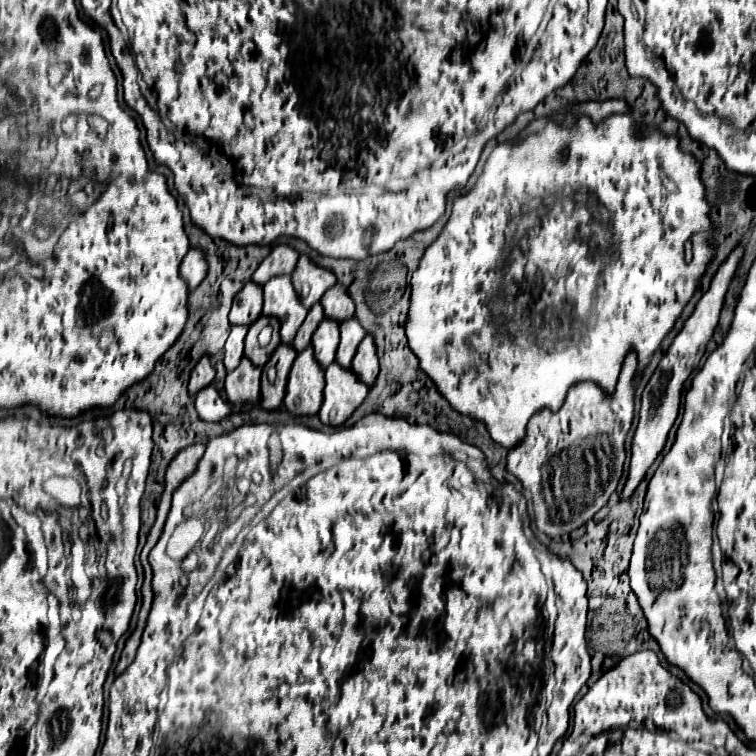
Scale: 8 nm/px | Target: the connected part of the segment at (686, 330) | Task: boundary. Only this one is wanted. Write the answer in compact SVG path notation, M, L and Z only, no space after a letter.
M736 247L730 257L720 265L718 273L714 275L710 289L704 293L704 297L698 301L694 313L686 319L682 331L674 337L670 349L666 351L666 355L662 357L662 361L658 363L656 371L652 373L648 385L642 391L642 407L640 407L640 419L638 419L638 427L636 433L632 437L632 457L630 457L630 469L628 469L628 479L626 485L620 493L620 501L628 501L632 497L632 493L636 491L636 487L640 485L640 481L644 479L644 475L648 473L648 469L652 467L652 463L656 461L656 457L660 455L660 451L666 445L668 439L668 431L674 425L676 417L678 417L678 409L680 409L680 393L684 387L684 381L690 377L690 373L698 367L704 349L708 345L708 341L712 339L714 327L718 323L720 311L722 311L722 303L724 303L724 295L726 289L732 281L732 275L742 259L742 247Z

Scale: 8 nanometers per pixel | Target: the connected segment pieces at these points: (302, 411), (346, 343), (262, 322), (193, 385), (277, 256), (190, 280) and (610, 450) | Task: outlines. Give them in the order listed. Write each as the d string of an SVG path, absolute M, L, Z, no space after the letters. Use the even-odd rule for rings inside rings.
M308 345L294 361L288 375L284 407L292 415L316 415L322 405L324 371L314 357L312 345Z
M352 317L352 319L340 323L340 335L342 335L342 339L340 339L340 345L336 351L336 363L344 369L350 369L352 357L356 355L360 341L366 337L366 331L360 327L356 317Z
M260 317L256 323L252 323L252 327L248 329L248 335L246 335L246 349L244 349L244 355L256 365L256 367L264 367L268 363L268 357L272 355L272 351L280 345L280 321L274 319L274 317ZM266 325L272 325L274 327L274 335L272 335L272 341L270 341L270 347L260 347L258 345L258 333L262 331L262 327Z
M204 355L204 357L200 359L200 363L194 367L192 375L190 375L190 383L188 383L188 391L190 391L190 395L194 397L200 389L212 385L214 375L216 375L216 371L214 371L214 367L212 367L212 363L210 363L210 357Z
M276 245L272 249L272 253L256 269L256 273L252 275L252 281L256 281L258 285L266 285L272 277L292 275L292 271L296 269L298 257L300 257L298 251L294 251L292 247L288 247L288 245Z
M190 249L188 255L184 257L182 265L180 265L180 273L186 279L188 287L196 289L208 273L208 263L204 261L204 251L202 249Z
M630 355L622 367L616 391L612 397L604 397L604 391L594 383L578 383L570 389L560 411L540 411L530 423L524 441L508 453L508 471L514 473L524 489L532 493L534 501L534 521L538 531L548 537L560 537L570 533L584 523L588 523L616 491L622 475L622 465L626 459L624 439L634 417L634 377L636 377L636 357Z

